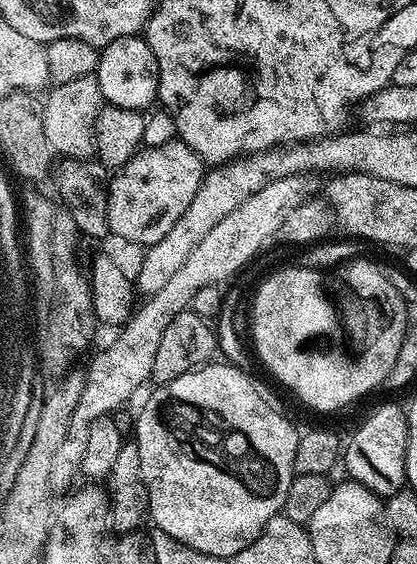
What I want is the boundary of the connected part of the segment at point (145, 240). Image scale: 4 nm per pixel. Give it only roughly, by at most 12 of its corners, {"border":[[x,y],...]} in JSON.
{"border":[[186,143],[146,146],[108,180],[110,232],[142,248],[199,193],[206,164]]}

